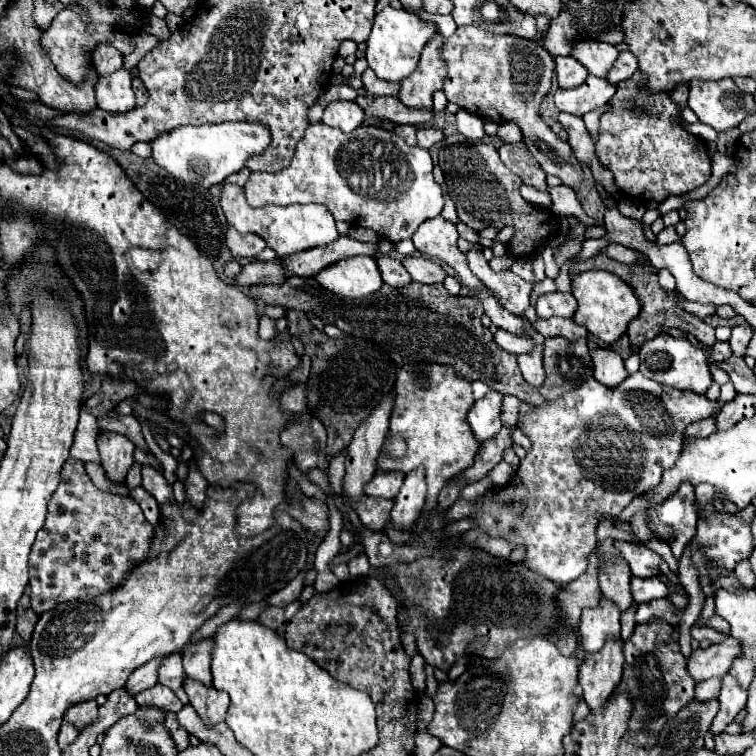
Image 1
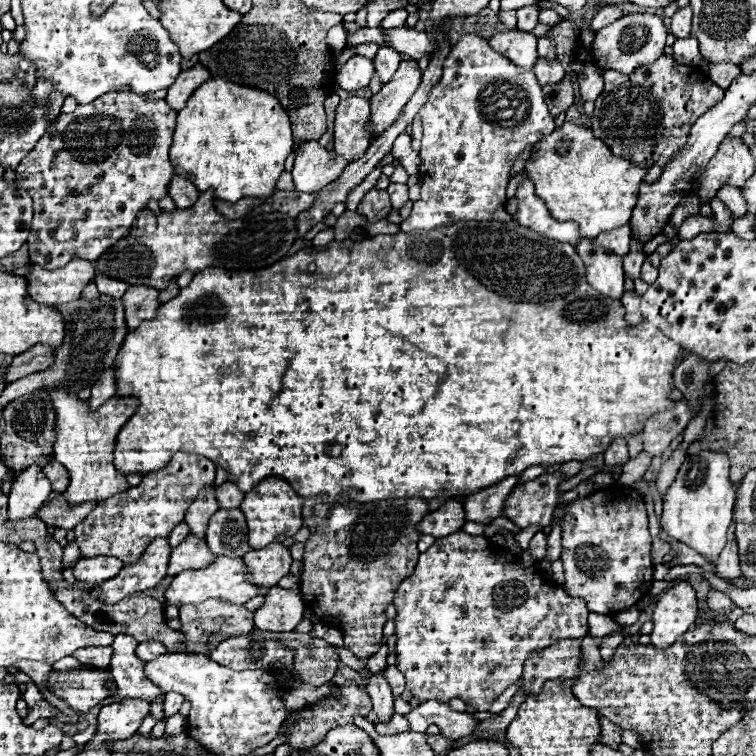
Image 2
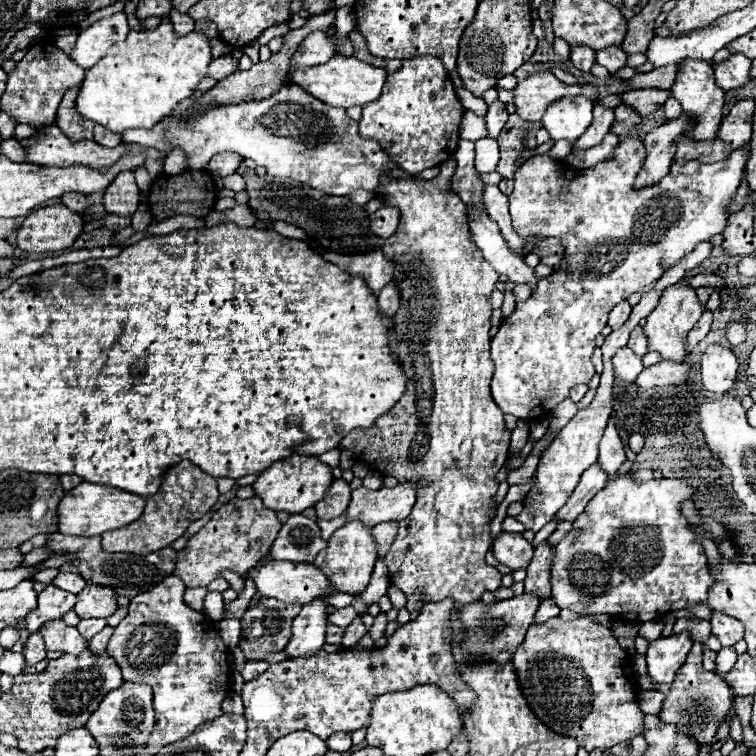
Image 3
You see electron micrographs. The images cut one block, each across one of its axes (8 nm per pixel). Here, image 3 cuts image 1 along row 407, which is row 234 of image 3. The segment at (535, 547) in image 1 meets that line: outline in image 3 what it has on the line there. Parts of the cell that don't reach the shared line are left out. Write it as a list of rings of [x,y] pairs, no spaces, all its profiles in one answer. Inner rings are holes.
[[[626,138],[624,142],[620,142],[616,146],[616,156],[612,160],[604,160],[600,164],[596,164],[594,168],[590,170],[574,170],[574,168],[568,168],[564,166],[562,162],[554,162],[552,158],[546,158],[546,154],[542,156],[532,156],[528,158],[516,172],[514,176],[514,190],[512,194],[508,196],[508,206],[510,206],[510,216],[512,216],[512,226],[514,230],[522,236],[522,238],[528,238],[528,236],[540,236],[540,238],[560,238],[566,252],[564,252],[564,264],[566,268],[546,276],[546,280],[542,282],[542,286],[538,286],[538,290],[526,300],[526,302],[518,302],[514,312],[504,318],[502,326],[498,328],[498,334],[492,338],[492,344],[490,344],[490,356],[492,356],[492,362],[494,362],[494,378],[492,378],[492,398],[494,402],[508,414],[514,414],[516,418],[526,418],[526,420],[536,420],[536,418],[544,418],[548,416],[548,412],[560,404],[564,398],[568,398],[568,390],[576,384],[588,384],[592,380],[592,376],[596,374],[592,362],[590,362],[590,356],[592,356],[592,350],[594,350],[594,338],[602,332],[602,328],[608,324],[608,314],[610,314],[610,306],[616,306],[620,300],[626,300],[632,292],[640,292],[644,286],[656,282],[664,270],[668,266],[672,266],[674,262],[678,262],[684,254],[688,254],[698,242],[702,240],[708,240],[716,234],[722,234],[726,224],[728,224],[728,208],[732,204],[732,198],[736,196],[738,188],[740,188],[740,182],[742,182],[742,174],[744,174],[744,166],[746,166],[746,158],[748,152],[746,148],[738,148],[738,150],[732,150],[728,158],[720,160],[720,162],[714,162],[714,164],[700,164],[696,160],[690,160],[690,162],[674,162],[668,176],[662,178],[662,182],[658,182],[658,186],[648,186],[648,190],[634,190],[632,188],[632,182],[638,174],[638,170],[642,168],[642,162],[646,158],[646,150],[644,150],[644,144],[642,140],[634,140],[634,138]]]

